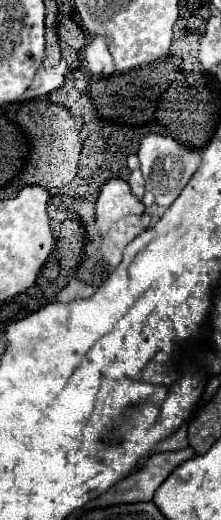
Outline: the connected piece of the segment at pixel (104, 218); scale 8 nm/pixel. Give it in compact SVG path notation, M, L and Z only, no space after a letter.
M110 179L102 185L96 201L96 225L102 233L108 231L118 219L140 213L144 213L144 205L130 193L130 185L124 179Z

